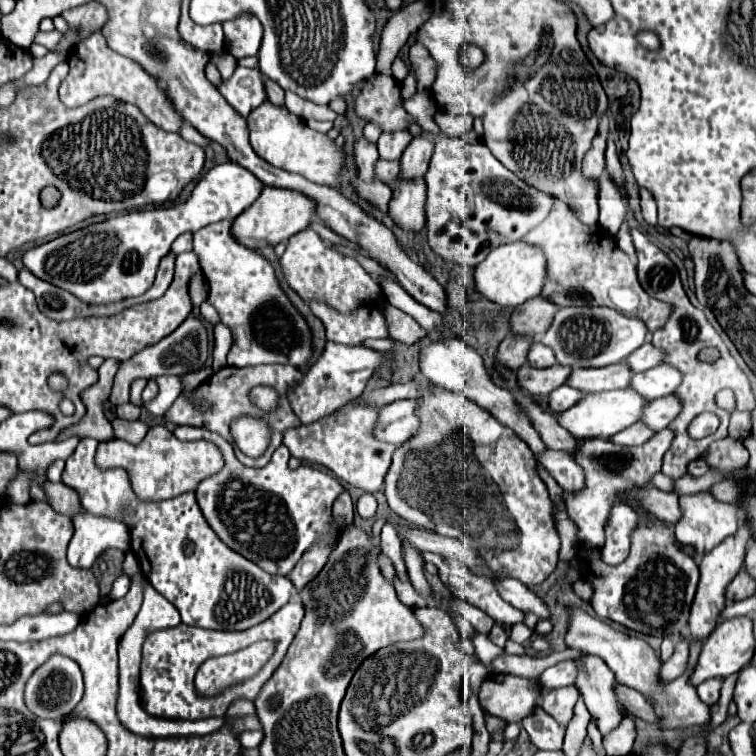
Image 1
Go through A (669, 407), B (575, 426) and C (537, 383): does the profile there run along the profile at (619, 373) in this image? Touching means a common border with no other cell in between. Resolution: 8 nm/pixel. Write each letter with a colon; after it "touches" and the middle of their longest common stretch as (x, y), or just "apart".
A: apart
B: touches (606, 390)
C: touches (569, 376)

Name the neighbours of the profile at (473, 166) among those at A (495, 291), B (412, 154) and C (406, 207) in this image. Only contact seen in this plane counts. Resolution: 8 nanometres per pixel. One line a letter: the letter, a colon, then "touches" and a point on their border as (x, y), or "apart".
A: touches (495, 248)
B: touches (432, 153)
C: touches (425, 202)

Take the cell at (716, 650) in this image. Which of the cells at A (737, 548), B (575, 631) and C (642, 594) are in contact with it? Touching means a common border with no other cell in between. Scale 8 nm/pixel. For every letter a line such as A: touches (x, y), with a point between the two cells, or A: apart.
A: touches (713, 630)
B: touches (695, 666)
C: apart

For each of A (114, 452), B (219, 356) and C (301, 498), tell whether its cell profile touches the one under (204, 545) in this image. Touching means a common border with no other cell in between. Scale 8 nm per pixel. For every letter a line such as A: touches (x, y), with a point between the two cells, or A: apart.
A: touches (164, 499)
B: apart
C: touches (228, 547)

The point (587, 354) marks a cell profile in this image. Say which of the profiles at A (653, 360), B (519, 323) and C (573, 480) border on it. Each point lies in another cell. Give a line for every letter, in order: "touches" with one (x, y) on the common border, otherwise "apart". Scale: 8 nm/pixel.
A: touches (635, 350)
B: touches (550, 324)
C: apart

